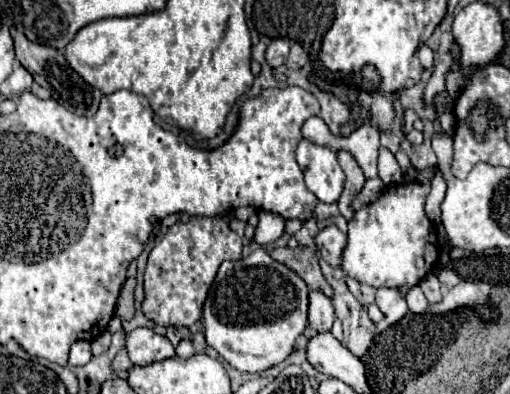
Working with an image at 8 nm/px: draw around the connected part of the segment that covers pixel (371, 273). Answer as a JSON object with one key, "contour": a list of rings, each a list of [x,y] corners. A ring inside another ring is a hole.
{"contour":[[[410,182],[382,190],[382,196],[362,206],[348,222],[348,244],[342,252],[342,270],[368,286],[416,286],[436,264],[438,244],[432,222],[424,212],[430,186]],[[428,266],[428,270],[426,270]]]}

